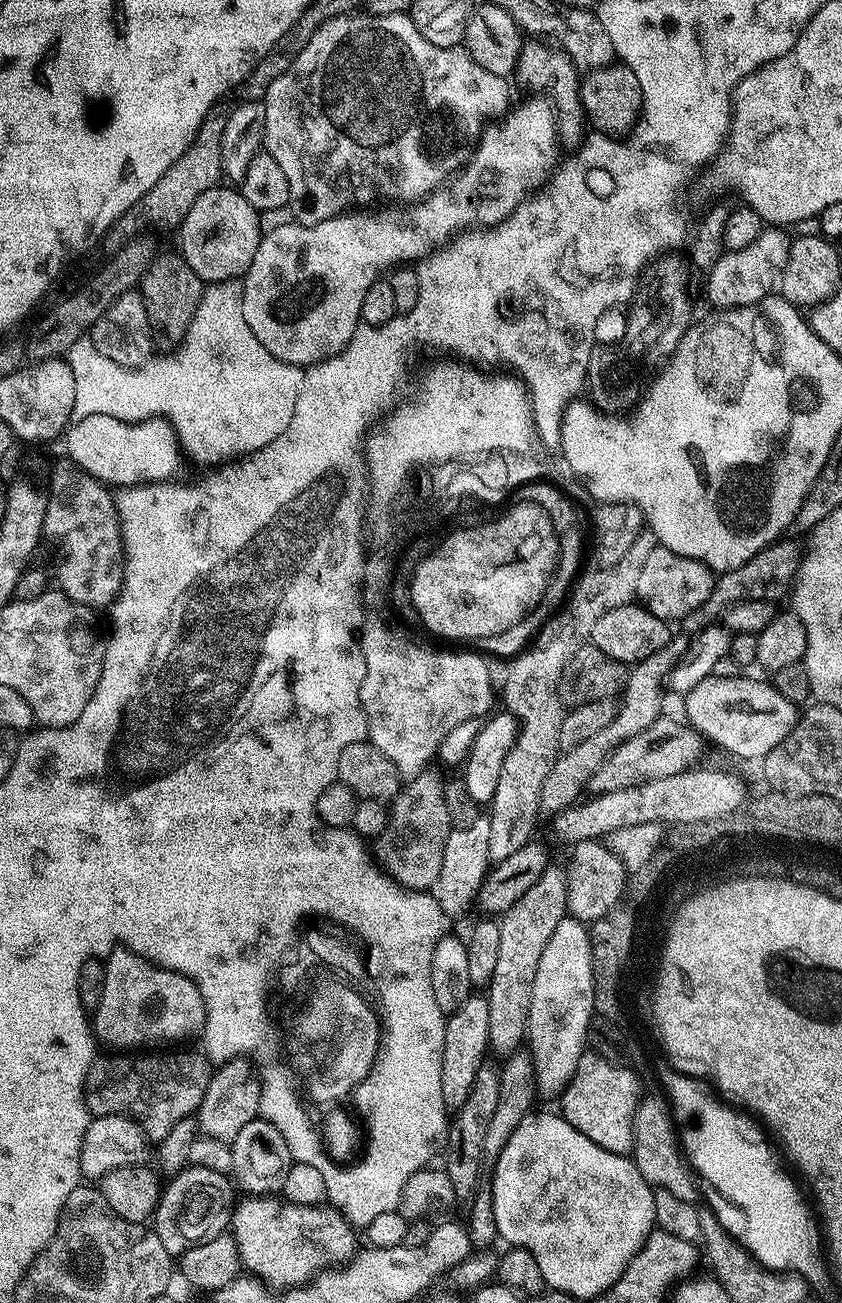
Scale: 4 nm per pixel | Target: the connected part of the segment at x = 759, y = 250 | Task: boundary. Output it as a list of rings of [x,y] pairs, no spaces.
[[[768,226],[750,246],[737,252],[724,252],[707,269],[708,272],[708,300],[716,310],[729,308],[747,308],[759,305],[769,299],[768,292],[777,287],[780,275],[788,261],[793,237],[787,236],[785,229],[780,226]]]

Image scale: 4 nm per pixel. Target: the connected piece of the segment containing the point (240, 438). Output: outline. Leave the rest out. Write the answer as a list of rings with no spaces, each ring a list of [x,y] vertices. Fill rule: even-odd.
[[[243,279],[218,280],[209,283],[205,287],[202,298],[198,302],[198,310],[194,310],[194,318],[186,330],[184,339],[179,341],[177,352],[172,352],[169,356],[157,355],[148,361],[147,364],[141,364],[138,368],[127,368],[118,366],[118,362],[110,362],[110,358],[102,358],[98,350],[94,350],[91,339],[85,338],[74,342],[70,346],[67,354],[70,370],[74,370],[74,410],[72,411],[72,420],[78,421],[82,418],[90,418],[90,414],[110,414],[110,418],[119,420],[130,420],[133,422],[155,420],[157,418],[168,421],[176,432],[177,445],[185,457],[188,456],[196,464],[212,464],[208,466],[223,466],[231,461],[240,459],[241,456],[249,456],[254,450],[262,450],[262,446],[270,446],[282,430],[290,426],[290,418],[294,418],[294,406],[298,402],[298,390],[302,390],[302,378],[304,377],[304,368],[298,364],[282,362],[282,358],[274,358],[258,338],[254,338],[254,330],[246,322],[246,314],[242,314],[242,294],[244,293]]]

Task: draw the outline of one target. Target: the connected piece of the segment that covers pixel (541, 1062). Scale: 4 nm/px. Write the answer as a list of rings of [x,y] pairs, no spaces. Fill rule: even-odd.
[[[566,918],[558,922],[542,959],[538,962],[538,974],[534,974],[534,990],[530,994],[530,1014],[526,1048],[532,1057],[536,1090],[541,1097],[559,1097],[570,1082],[578,1066],[578,1058],[586,1051],[588,1044],[588,1024],[594,1019],[594,982],[592,981],[592,938],[589,929],[579,920]]]

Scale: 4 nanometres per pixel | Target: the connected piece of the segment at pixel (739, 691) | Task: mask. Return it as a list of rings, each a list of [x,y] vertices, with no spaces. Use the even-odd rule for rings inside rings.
[[[748,674],[718,678],[707,676],[694,690],[683,697],[687,723],[706,738],[712,739],[729,752],[729,757],[744,762],[756,762],[770,750],[781,747],[789,739],[792,727],[797,727],[797,701],[776,689],[775,683],[751,680]],[[741,756],[741,757],[740,757]]]

